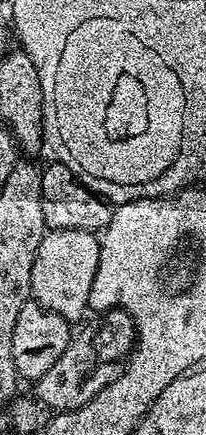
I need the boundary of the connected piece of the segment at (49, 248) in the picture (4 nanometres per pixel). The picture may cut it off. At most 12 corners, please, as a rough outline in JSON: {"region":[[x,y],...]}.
{"region":[[47,230],[33,302],[77,321],[90,306],[100,239]]}

